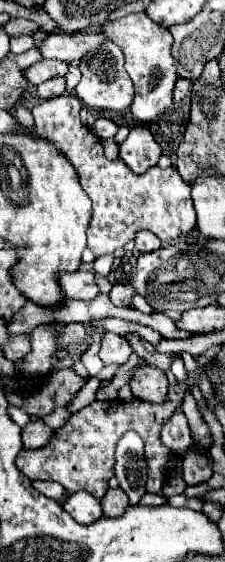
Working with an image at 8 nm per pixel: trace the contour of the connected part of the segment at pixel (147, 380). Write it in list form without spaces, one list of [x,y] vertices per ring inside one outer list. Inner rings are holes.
[[[145,365],[145,369],[139,369],[131,383],[129,383],[131,391],[135,397],[149,401],[149,403],[165,403],[167,401],[167,375],[155,367]]]

